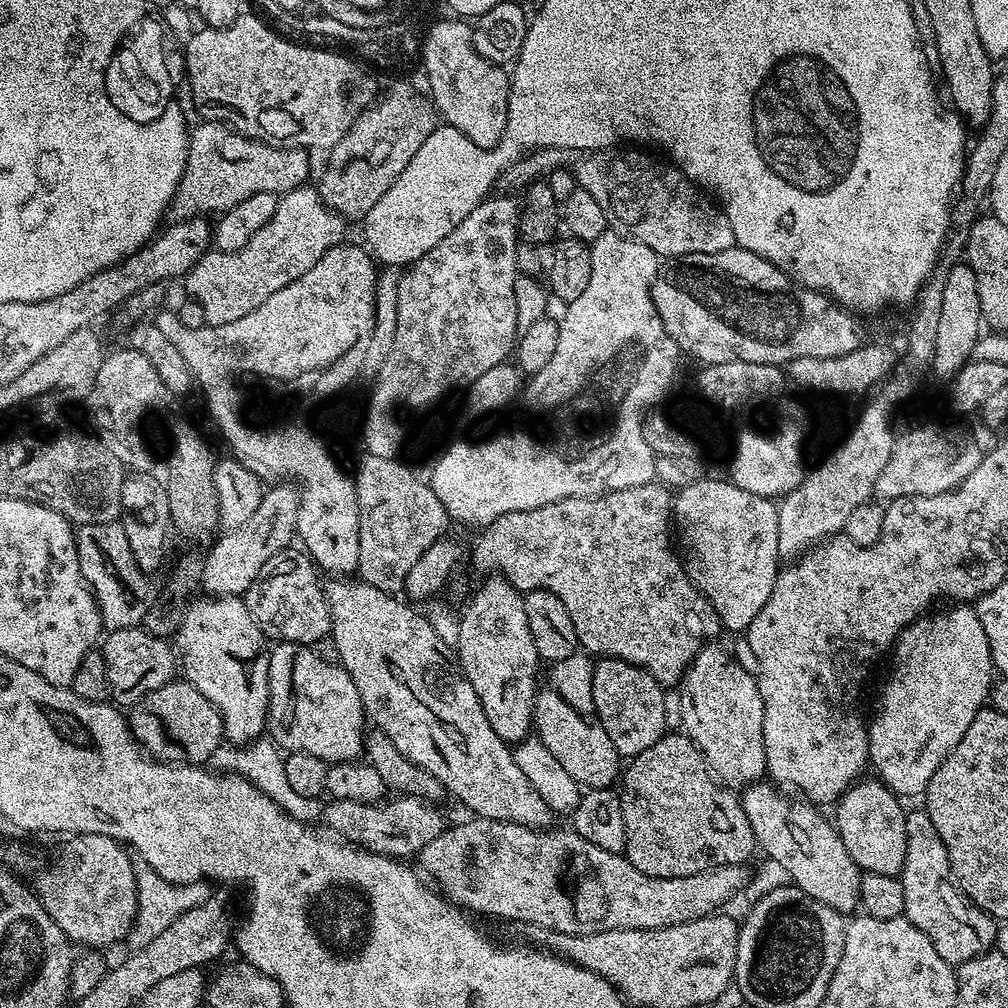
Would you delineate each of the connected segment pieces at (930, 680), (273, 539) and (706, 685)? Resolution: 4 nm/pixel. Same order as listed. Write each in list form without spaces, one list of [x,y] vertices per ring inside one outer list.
[[[960,602],[948,606],[945,612],[935,612],[921,615],[901,630],[891,653],[892,677],[885,682],[884,693],[880,696],[880,709],[868,724],[871,767],[876,767],[875,775],[901,798],[923,797],[938,766],[951,754],[954,746],[962,742],[962,734],[970,730],[970,722],[974,722],[980,709],[985,707],[994,683],[990,642],[986,638],[986,630],[982,630],[975,607]]]
[[[280,482],[276,485],[277,488],[269,487],[265,491],[262,502],[258,502],[258,510],[254,510],[254,514],[250,514],[246,522],[242,522],[236,528],[227,529],[223,533],[225,536],[220,541],[217,539],[211,545],[212,549],[207,549],[200,582],[203,591],[208,591],[205,593],[209,597],[243,597],[254,578],[258,578],[258,570],[266,566],[266,562],[270,562],[274,554],[283,552],[293,543],[300,497],[291,483]]]
[[[716,642],[705,644],[678,685],[684,723],[682,732],[698,746],[719,783],[729,790],[743,790],[757,783],[768,767],[762,734],[762,694],[755,675],[718,645]]]

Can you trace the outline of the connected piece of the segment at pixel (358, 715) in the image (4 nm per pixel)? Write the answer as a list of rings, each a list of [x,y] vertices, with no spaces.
[[[283,642],[275,646],[276,649],[268,652],[267,735],[281,749],[314,754],[314,758],[322,758],[327,765],[356,760],[365,751],[366,713],[358,686],[354,686],[354,678],[350,678],[348,671],[341,668],[339,663],[331,664],[318,658],[312,646]]]

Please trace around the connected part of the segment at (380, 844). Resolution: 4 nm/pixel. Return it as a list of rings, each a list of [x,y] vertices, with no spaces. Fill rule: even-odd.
[[[396,794],[383,802],[364,804],[361,800],[333,799],[322,810],[322,822],[329,831],[340,835],[343,839],[365,848],[379,856],[395,856],[412,858],[426,846],[426,842],[434,842],[438,834],[446,827],[444,816],[435,808],[436,804],[419,796]]]

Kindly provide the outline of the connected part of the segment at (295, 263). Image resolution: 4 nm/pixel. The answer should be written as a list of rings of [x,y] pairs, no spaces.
[[[301,186],[279,197],[274,214],[246,246],[237,252],[210,250],[192,267],[186,277],[186,288],[199,292],[204,321],[225,325],[252,313],[262,302],[290,282],[302,278],[331,248],[345,239],[345,217],[324,205],[319,191]]]

